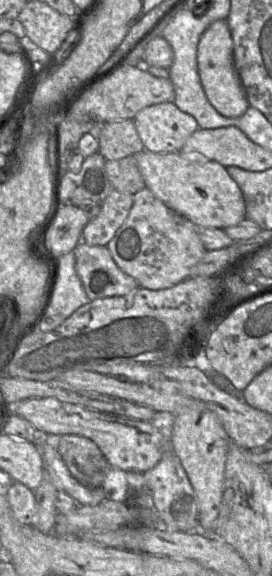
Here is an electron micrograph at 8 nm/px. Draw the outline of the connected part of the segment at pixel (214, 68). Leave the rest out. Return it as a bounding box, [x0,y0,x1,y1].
[197,19,250,117]

